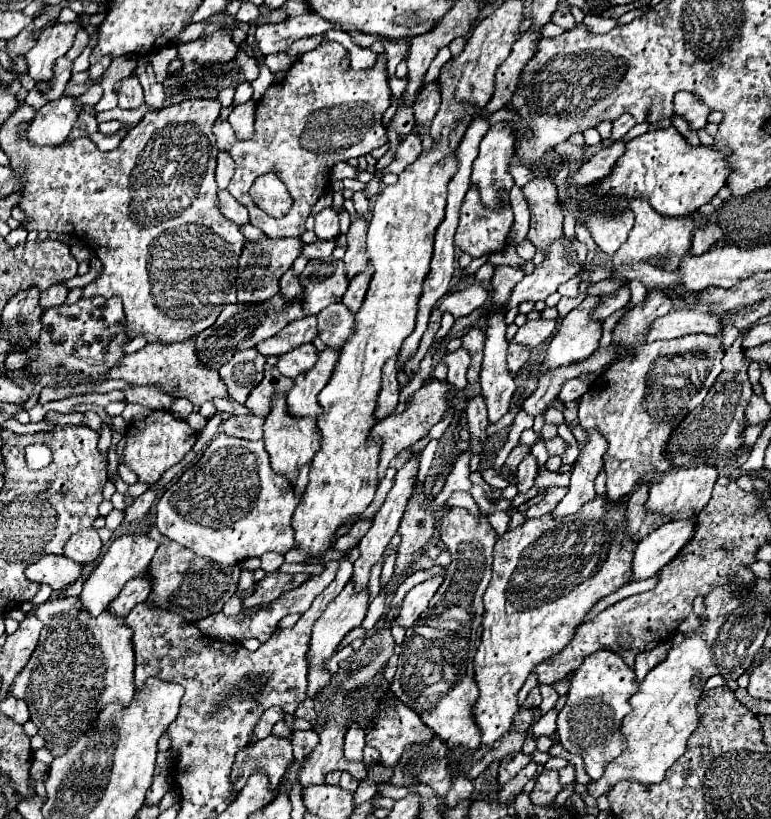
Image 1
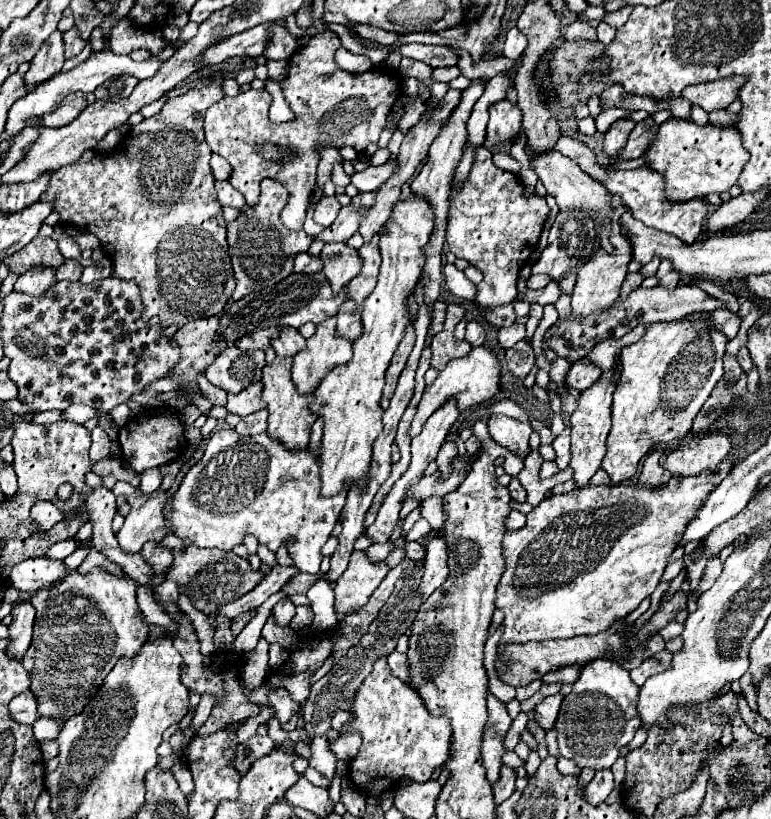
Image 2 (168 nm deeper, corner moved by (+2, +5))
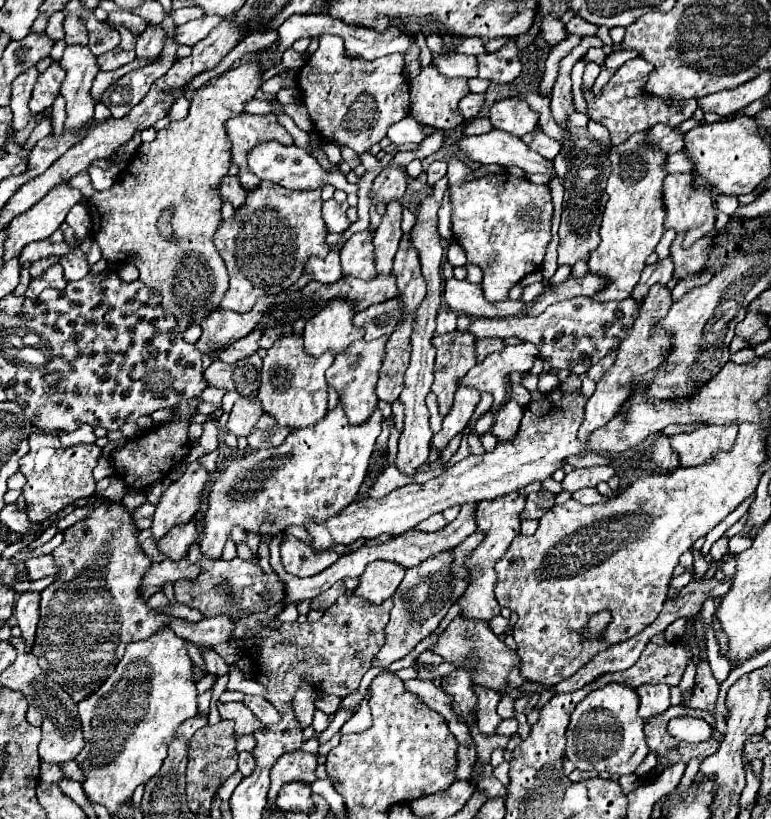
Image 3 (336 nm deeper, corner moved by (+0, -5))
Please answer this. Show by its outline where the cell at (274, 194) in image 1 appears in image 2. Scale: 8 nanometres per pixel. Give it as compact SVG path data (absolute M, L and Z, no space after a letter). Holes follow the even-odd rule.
M265 178L261 182L261 196L259 204L247 210L241 210L241 216L229 224L227 228L227 242L229 242L229 252L231 252L231 264L235 272L235 282L237 288L233 292L233 300L243 298L249 292L261 290L265 286L273 286L281 282L285 276L293 272L293 258L299 252L305 252L309 244L313 242L313 236L307 236L303 230L301 232L291 232L283 226L279 214L281 208L287 202L287 190L271 178Z

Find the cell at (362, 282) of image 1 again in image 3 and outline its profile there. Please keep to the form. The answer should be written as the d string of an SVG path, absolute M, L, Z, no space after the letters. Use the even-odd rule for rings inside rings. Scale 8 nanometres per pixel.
M399 200L387 202L387 212L383 216L383 222L375 230L373 244L375 244L375 258L377 258L377 274L391 274L393 258L399 248L399 240L403 236L401 212L403 212L403 204Z

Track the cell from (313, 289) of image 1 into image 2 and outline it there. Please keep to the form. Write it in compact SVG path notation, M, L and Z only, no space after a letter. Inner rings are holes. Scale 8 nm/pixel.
M325 244L319 258L323 262L321 272L331 284L333 294L339 294L341 288L359 274L359 256L355 248L345 244Z

